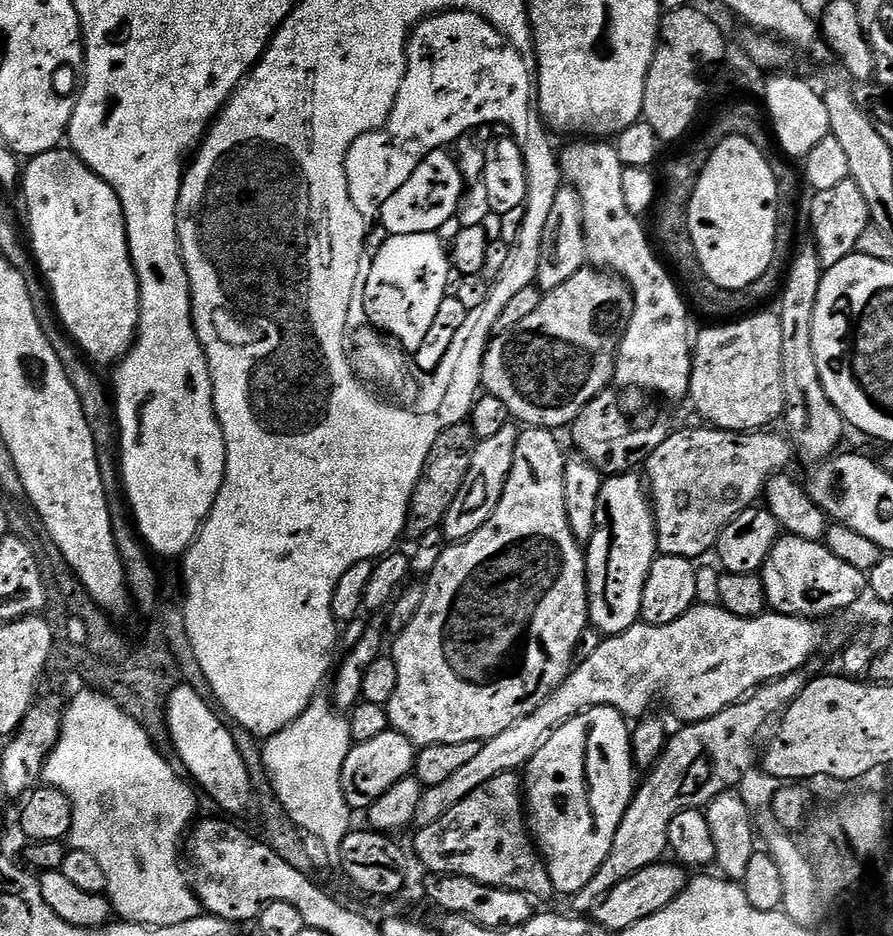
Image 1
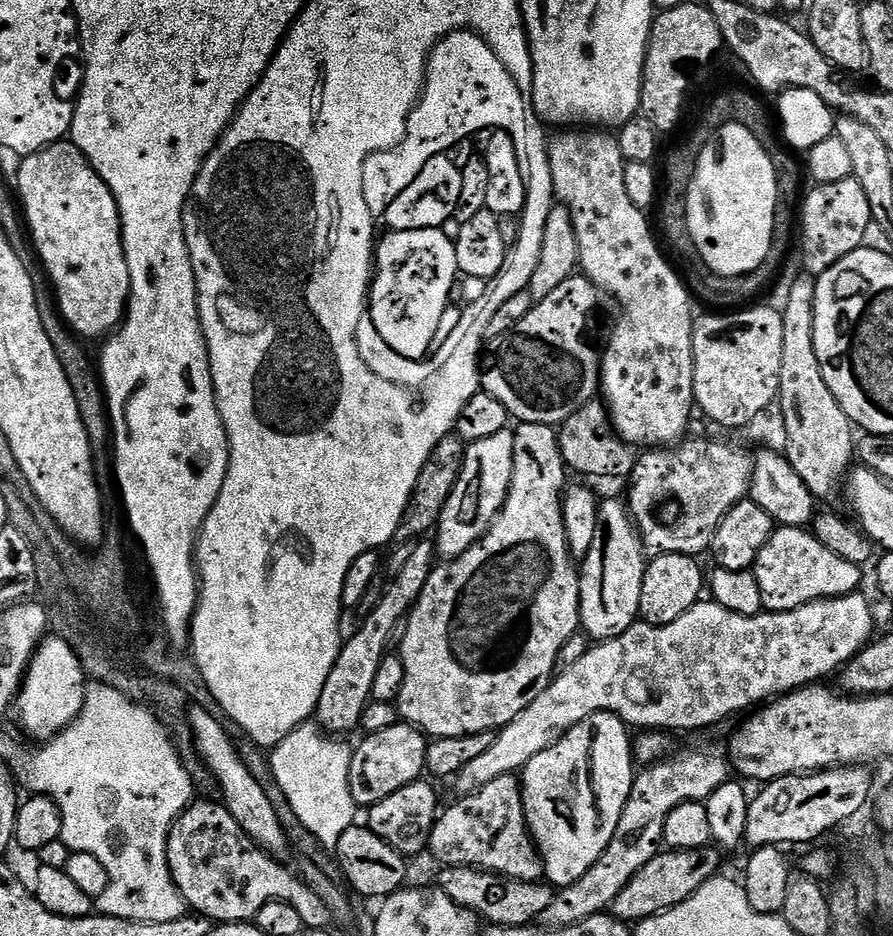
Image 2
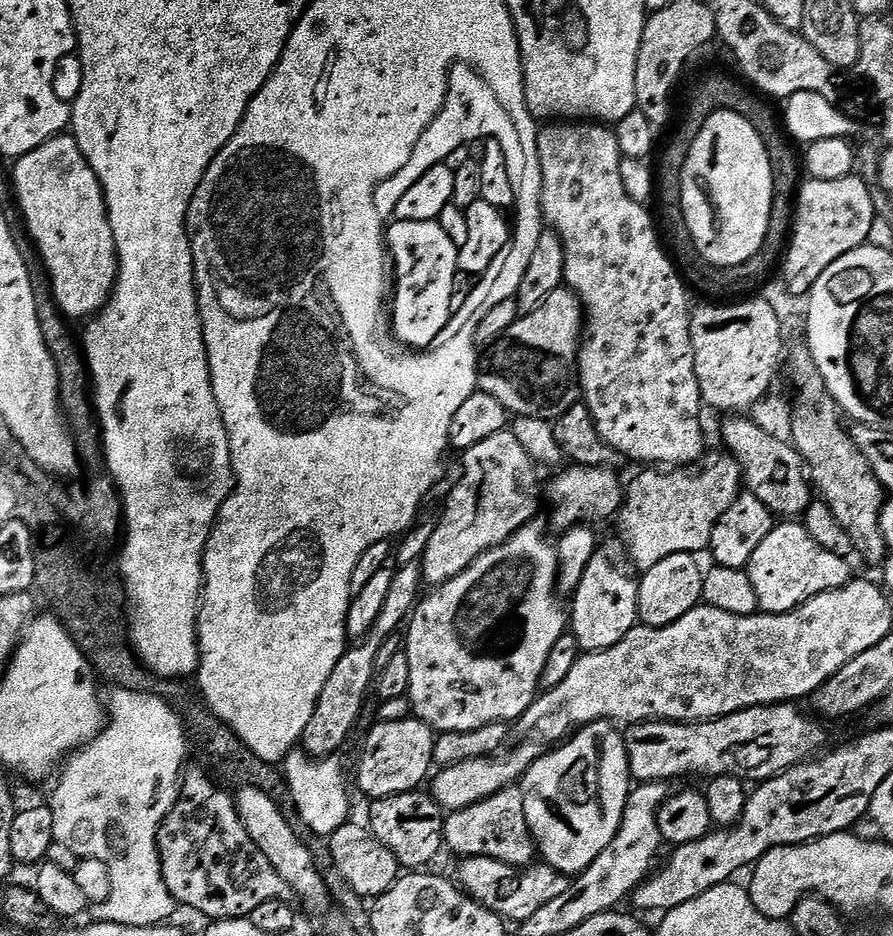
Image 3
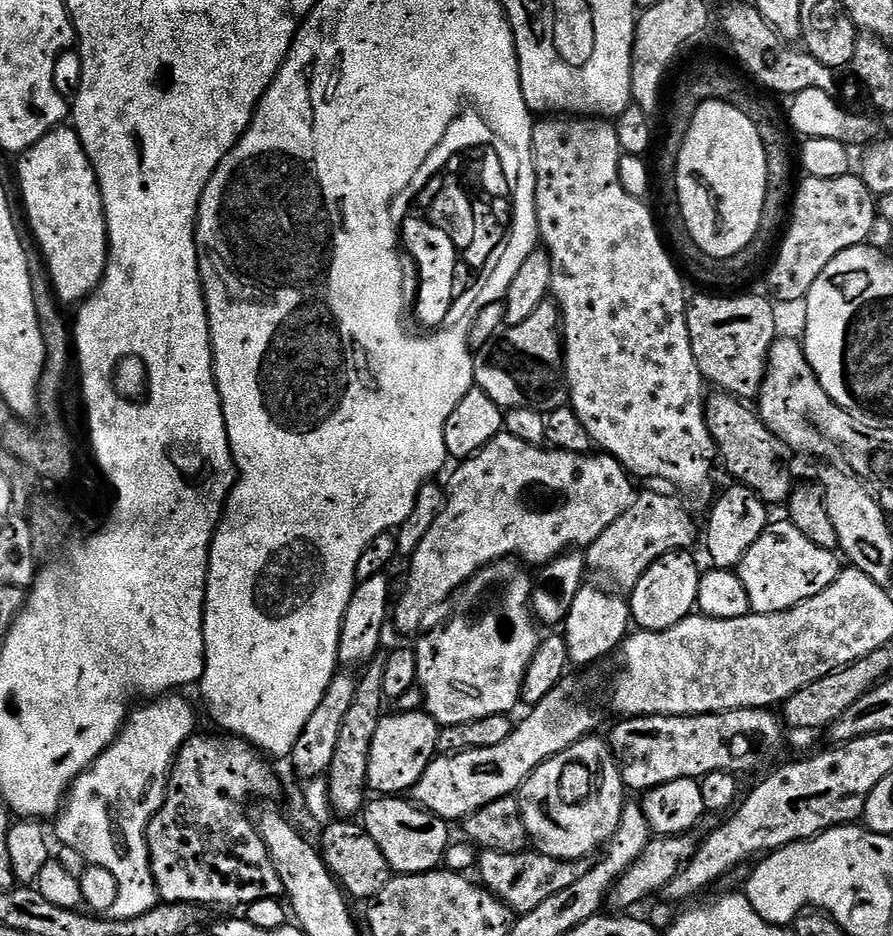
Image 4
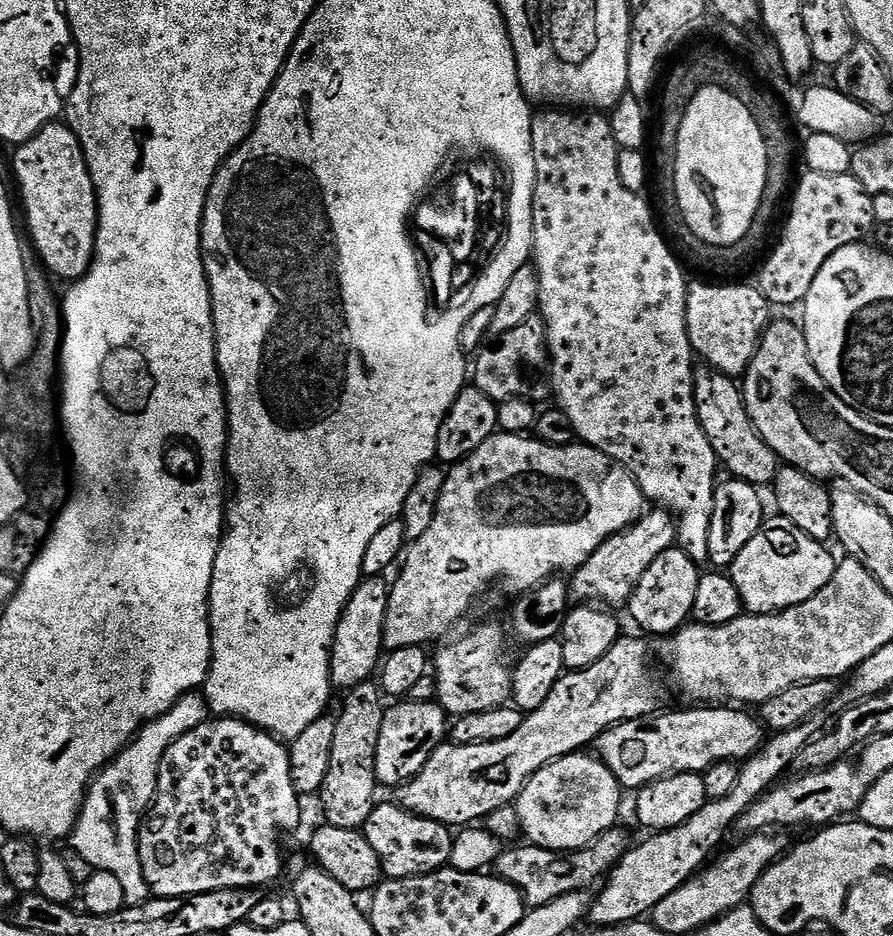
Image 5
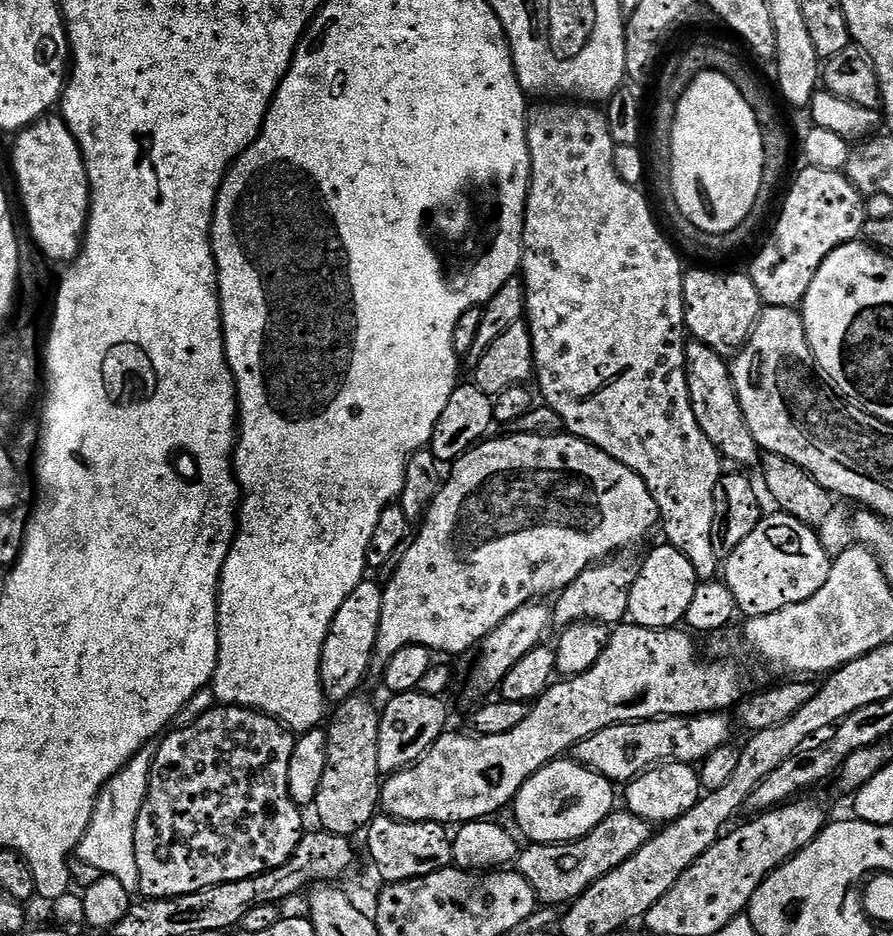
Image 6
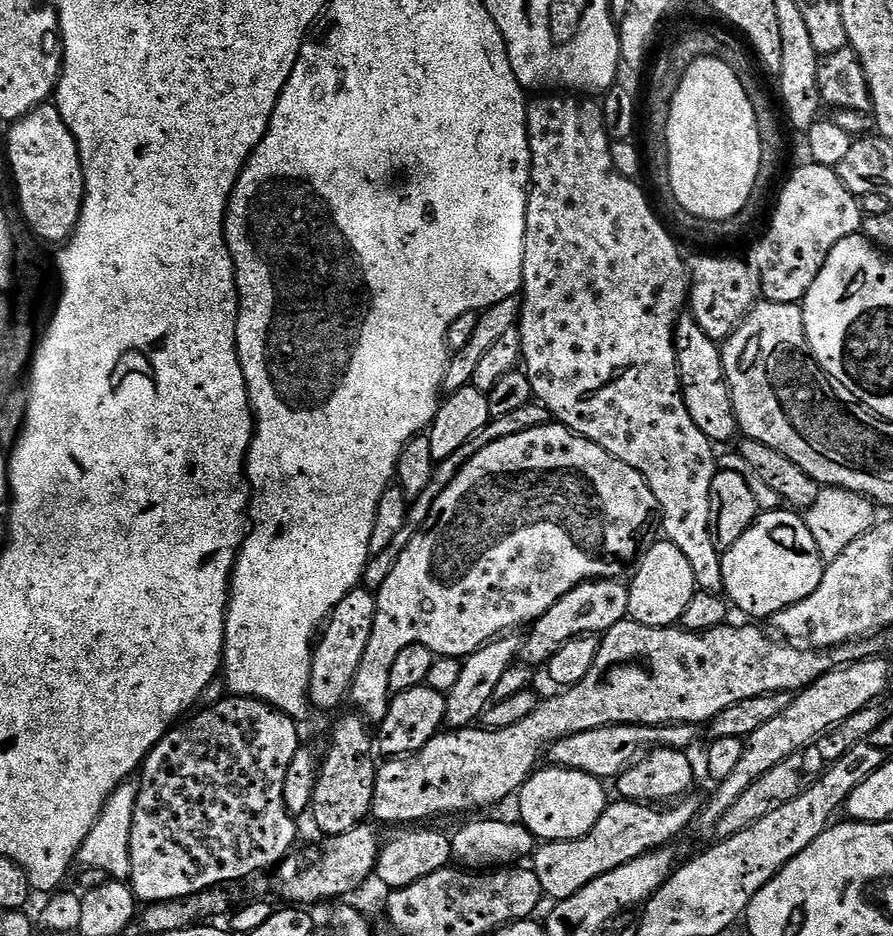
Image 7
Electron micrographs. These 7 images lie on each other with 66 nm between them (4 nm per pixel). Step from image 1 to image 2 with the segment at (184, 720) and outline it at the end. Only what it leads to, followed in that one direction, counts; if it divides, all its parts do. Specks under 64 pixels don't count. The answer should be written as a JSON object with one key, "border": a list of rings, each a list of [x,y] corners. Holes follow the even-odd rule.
{"border":[[[193,707],[188,712],[188,723],[192,726],[193,738],[201,758],[208,764],[214,778],[220,783],[222,803],[234,818],[234,822],[242,826],[244,833],[263,852],[268,853],[269,856],[284,858],[288,852],[288,836],[284,833],[287,832],[286,826],[279,822],[269,799],[266,798],[265,791],[254,782],[253,775],[243,764],[237,741],[228,735],[219,720],[215,720],[210,713],[200,708]]]}

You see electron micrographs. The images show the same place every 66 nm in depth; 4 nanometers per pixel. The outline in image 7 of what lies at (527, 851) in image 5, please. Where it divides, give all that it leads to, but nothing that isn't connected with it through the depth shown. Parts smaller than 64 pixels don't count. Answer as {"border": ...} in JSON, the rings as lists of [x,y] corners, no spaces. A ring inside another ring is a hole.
{"border":[[[688,794],[667,806],[645,803],[638,800],[616,798],[604,809],[602,818],[594,822],[594,826],[585,836],[577,840],[550,840],[541,843],[530,857],[530,866],[538,874],[538,882],[542,882],[542,890],[549,901],[570,898],[570,894],[578,894],[586,882],[594,882],[594,878],[602,878],[602,874],[610,874],[610,870],[618,870],[618,866],[626,866],[626,862],[634,862],[634,858],[654,852],[658,848],[671,845],[694,821],[702,811],[701,801]]]}

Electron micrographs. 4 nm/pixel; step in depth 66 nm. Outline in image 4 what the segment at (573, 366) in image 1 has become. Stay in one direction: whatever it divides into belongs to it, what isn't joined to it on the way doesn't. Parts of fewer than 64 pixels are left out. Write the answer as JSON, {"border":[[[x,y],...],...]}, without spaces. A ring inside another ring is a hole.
{"border":[[[545,302],[518,326],[505,326],[486,346],[475,349],[475,387],[481,388],[499,408],[536,408],[545,414],[569,403],[564,379],[562,317],[555,303]]]}

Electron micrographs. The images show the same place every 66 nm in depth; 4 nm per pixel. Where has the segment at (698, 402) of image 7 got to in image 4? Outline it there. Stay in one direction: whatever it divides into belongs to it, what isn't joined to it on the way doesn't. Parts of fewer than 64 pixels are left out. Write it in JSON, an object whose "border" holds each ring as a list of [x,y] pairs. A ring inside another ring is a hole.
{"border":[[[713,391],[704,405],[704,417],[710,434],[716,443],[719,459],[724,460],[731,479],[744,484],[760,495],[760,499],[769,506],[783,505],[792,495],[792,459],[794,453],[787,448],[776,435],[765,426],[755,407],[747,408],[745,401],[728,392]]]}

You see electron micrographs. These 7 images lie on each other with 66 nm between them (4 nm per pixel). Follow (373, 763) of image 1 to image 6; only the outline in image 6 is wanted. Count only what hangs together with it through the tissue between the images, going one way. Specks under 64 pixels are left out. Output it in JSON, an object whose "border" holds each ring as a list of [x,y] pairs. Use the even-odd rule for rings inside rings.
{"border":[[[398,692],[391,697],[388,705],[383,705],[380,713],[380,729],[378,730],[378,766],[381,773],[391,774],[408,767],[434,742],[444,735],[448,724],[448,708],[439,696],[415,692]]]}

